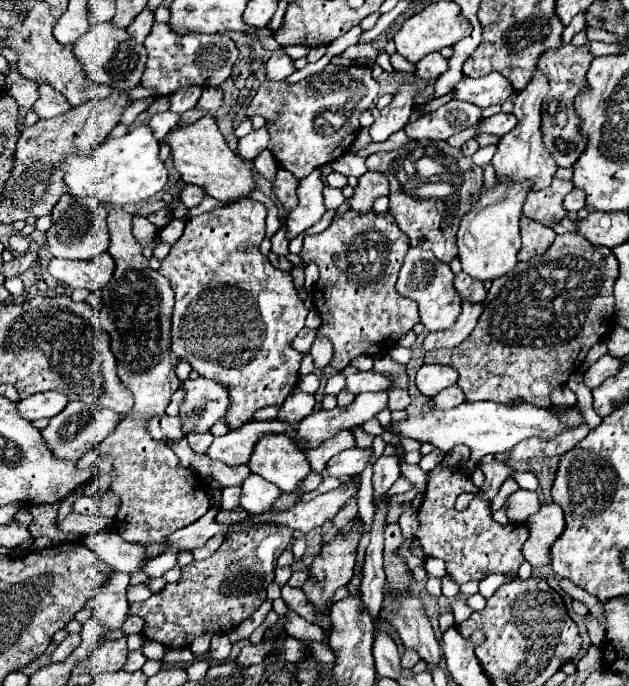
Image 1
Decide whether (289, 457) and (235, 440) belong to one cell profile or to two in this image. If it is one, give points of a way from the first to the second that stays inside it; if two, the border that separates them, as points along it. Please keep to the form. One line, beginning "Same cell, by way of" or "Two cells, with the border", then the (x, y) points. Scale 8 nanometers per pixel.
Two cells, with the border (247, 465), (247, 462), (250, 462), (250, 457), (253, 453), (255, 442), (258, 442), (259, 438), (265, 437), (267, 434), (281, 434)

